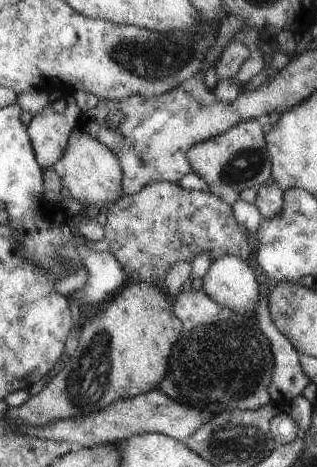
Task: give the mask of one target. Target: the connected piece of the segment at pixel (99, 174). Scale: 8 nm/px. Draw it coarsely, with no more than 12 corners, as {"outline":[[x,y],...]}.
{"outline":[[77,127],[69,133],[60,184],[106,211],[122,194],[117,156]]}

